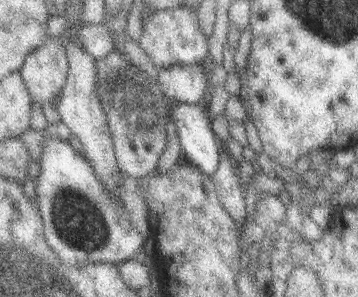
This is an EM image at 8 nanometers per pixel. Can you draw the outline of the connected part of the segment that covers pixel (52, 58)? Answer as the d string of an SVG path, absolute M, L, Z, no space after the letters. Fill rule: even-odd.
M50 35L46 36L46 40L37 49L25 56L18 72L33 104L41 106L53 101L63 87L67 68L68 63L64 48L60 46L55 37Z

